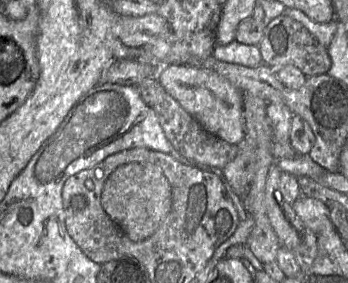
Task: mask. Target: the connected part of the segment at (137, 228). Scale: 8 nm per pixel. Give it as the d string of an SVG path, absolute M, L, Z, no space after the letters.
M128 163L116 168L106 180L101 205L106 214L134 242L149 238L172 207L172 193L162 170L148 163Z

